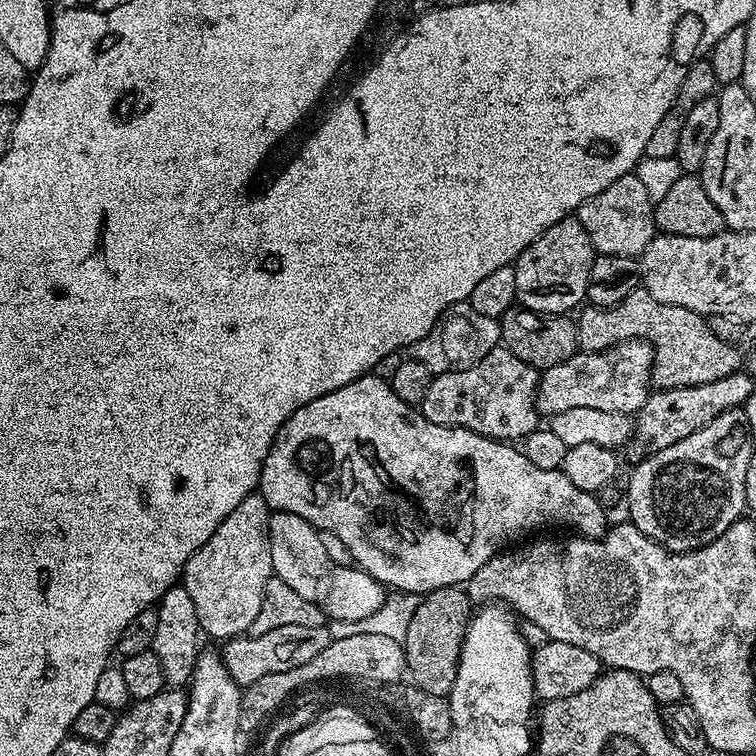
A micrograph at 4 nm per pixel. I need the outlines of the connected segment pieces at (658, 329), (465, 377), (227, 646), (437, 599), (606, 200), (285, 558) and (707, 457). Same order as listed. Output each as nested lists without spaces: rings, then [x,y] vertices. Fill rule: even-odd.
[[[642,286],[626,294],[618,306],[588,306],[580,314],[576,326],[579,351],[605,352],[627,340],[644,340],[652,345],[652,383],[657,389],[702,386],[741,371],[739,347],[722,342],[722,338],[710,330],[705,317],[694,310],[686,310],[686,306],[658,302],[658,298],[654,298]]]
[[[497,346],[494,350],[490,350],[490,354],[486,354],[486,358],[478,358],[478,362],[474,362],[474,366],[466,370],[433,375],[430,386],[426,386],[426,398],[422,398],[418,407],[427,420],[438,422],[438,426],[474,430],[474,434],[482,434],[491,440],[520,442],[542,424],[542,417],[536,410],[536,391],[539,381],[538,369],[522,362],[522,358],[518,358],[518,354],[514,354],[510,349]]]
[[[278,626],[267,634],[257,636],[234,636],[223,645],[222,655],[226,670],[230,670],[230,678],[241,686],[258,682],[266,674],[279,674],[282,670],[294,670],[294,666],[302,666],[315,658],[333,637],[325,626]]]
[[[463,587],[439,588],[419,597],[414,618],[410,618],[410,626],[402,641],[404,667],[407,675],[412,675],[419,691],[441,697],[447,697],[451,693],[464,636],[468,633],[468,622],[473,615],[473,601],[468,599],[468,593]]]
[[[634,174],[610,182],[606,190],[582,202],[578,219],[582,222],[586,234],[590,234],[593,249],[602,256],[639,258],[643,256],[646,246],[650,246],[652,237],[658,232],[654,203]]]
[[[273,511],[269,515],[268,545],[275,579],[309,599],[331,621],[360,621],[376,613],[386,598],[384,586],[355,565],[335,564],[323,548],[320,533],[298,514]]]
[[[738,407],[718,414],[714,422],[706,422],[706,426],[694,430],[690,438],[682,438],[682,442],[674,442],[674,446],[666,446],[666,450],[644,457],[635,465],[628,488],[626,484],[627,519],[638,526],[646,538],[658,542],[670,552],[692,552],[704,548],[726,534],[733,522],[745,515],[746,466],[750,466],[750,458],[754,455],[752,445],[754,439],[748,431],[747,414],[743,407]]]

